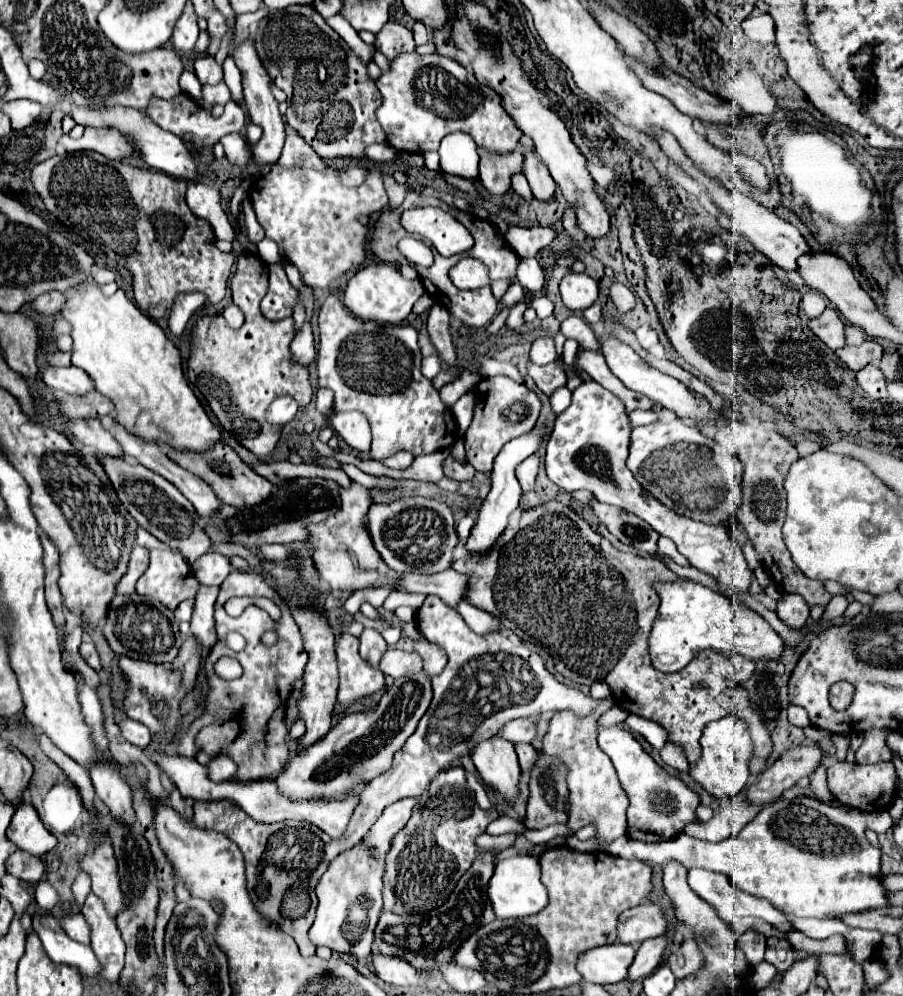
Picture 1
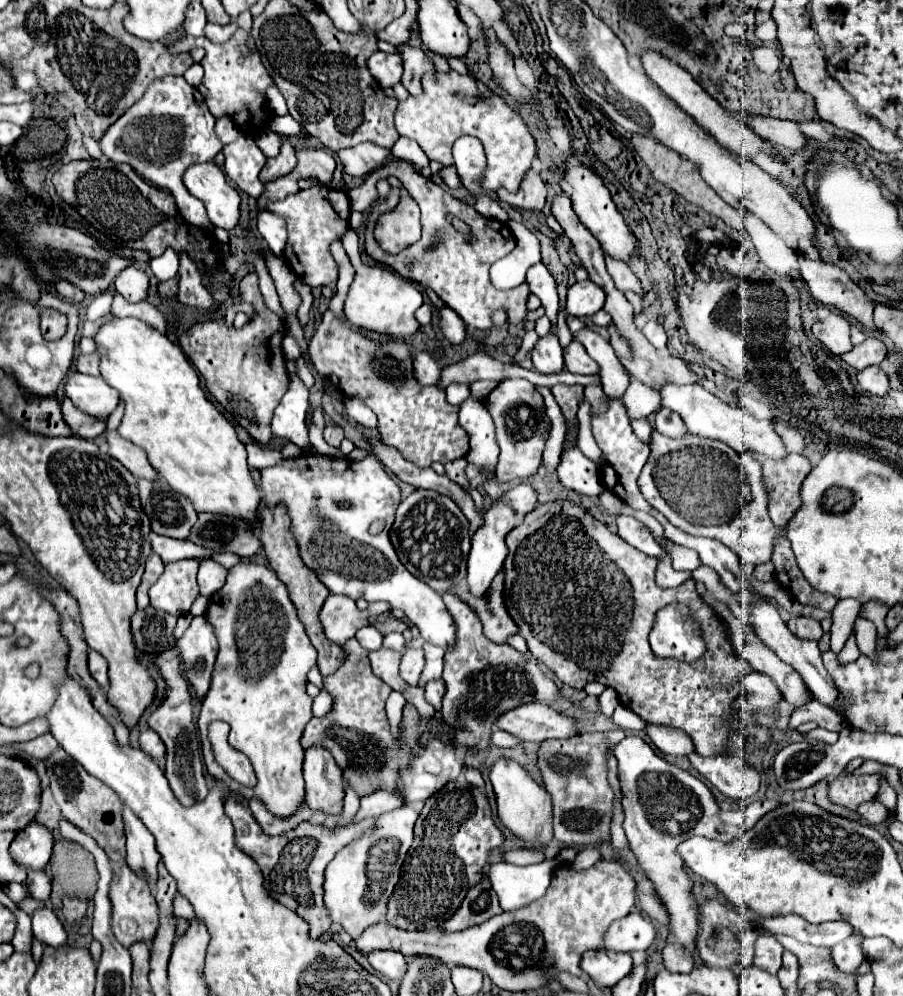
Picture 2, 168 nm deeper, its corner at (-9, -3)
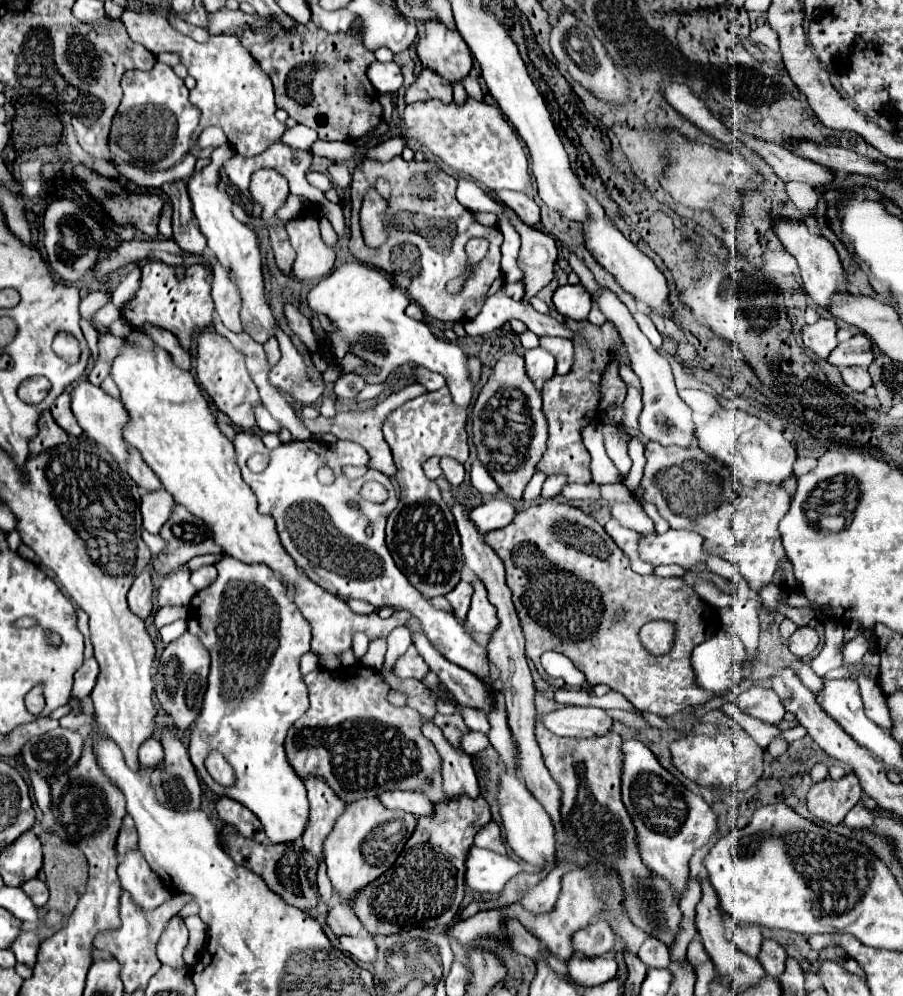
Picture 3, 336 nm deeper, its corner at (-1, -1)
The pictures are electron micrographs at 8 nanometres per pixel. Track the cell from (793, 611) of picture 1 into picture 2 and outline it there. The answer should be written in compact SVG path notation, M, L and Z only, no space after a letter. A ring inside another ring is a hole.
M794 617L794 619L788 621L788 629L800 639L820 641L820 637L822 637L822 627L812 617Z

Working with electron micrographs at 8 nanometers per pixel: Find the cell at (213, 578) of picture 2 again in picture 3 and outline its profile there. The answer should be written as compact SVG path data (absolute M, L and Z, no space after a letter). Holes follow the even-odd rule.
M204 565L196 571L192 571L192 585L202 591L206 587L210 587L216 581L216 567L214 565Z

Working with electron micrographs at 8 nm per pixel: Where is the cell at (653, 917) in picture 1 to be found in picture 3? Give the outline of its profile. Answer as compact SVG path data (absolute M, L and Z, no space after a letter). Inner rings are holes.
M604 919L580 929L574 935L574 949L586 957L598 957L612 951L616 945L616 931Z

